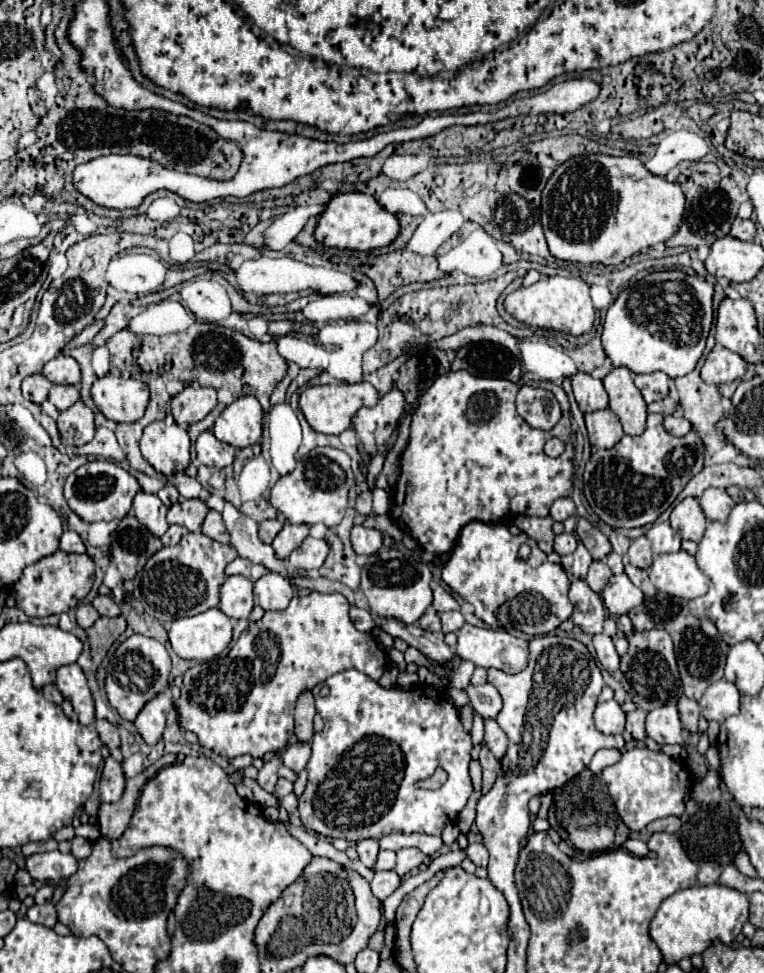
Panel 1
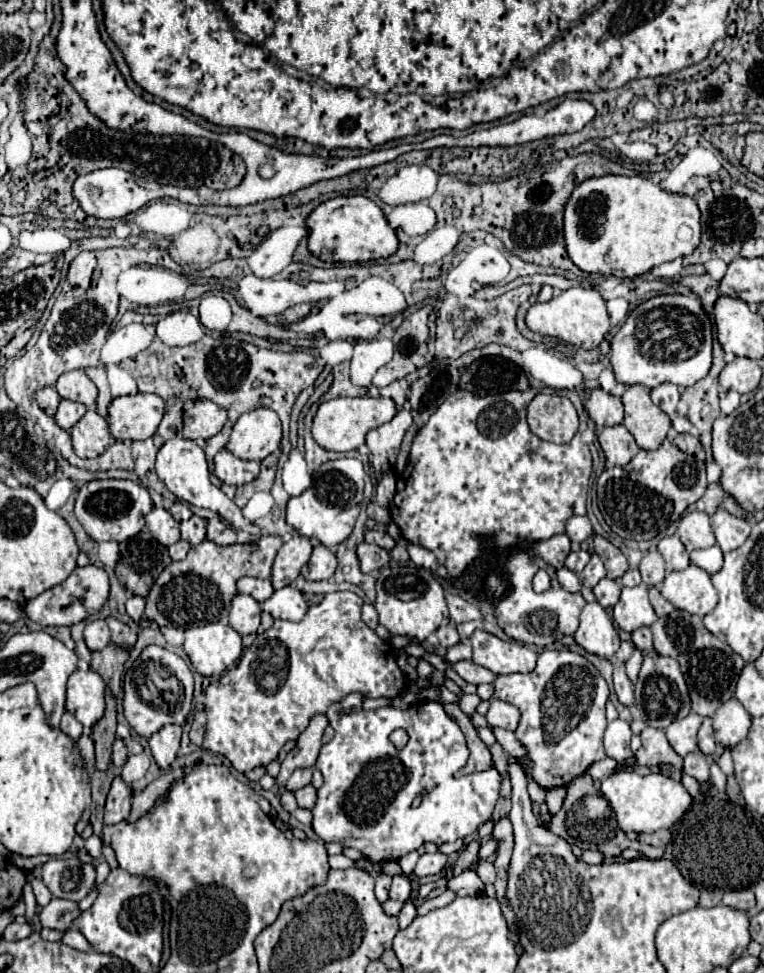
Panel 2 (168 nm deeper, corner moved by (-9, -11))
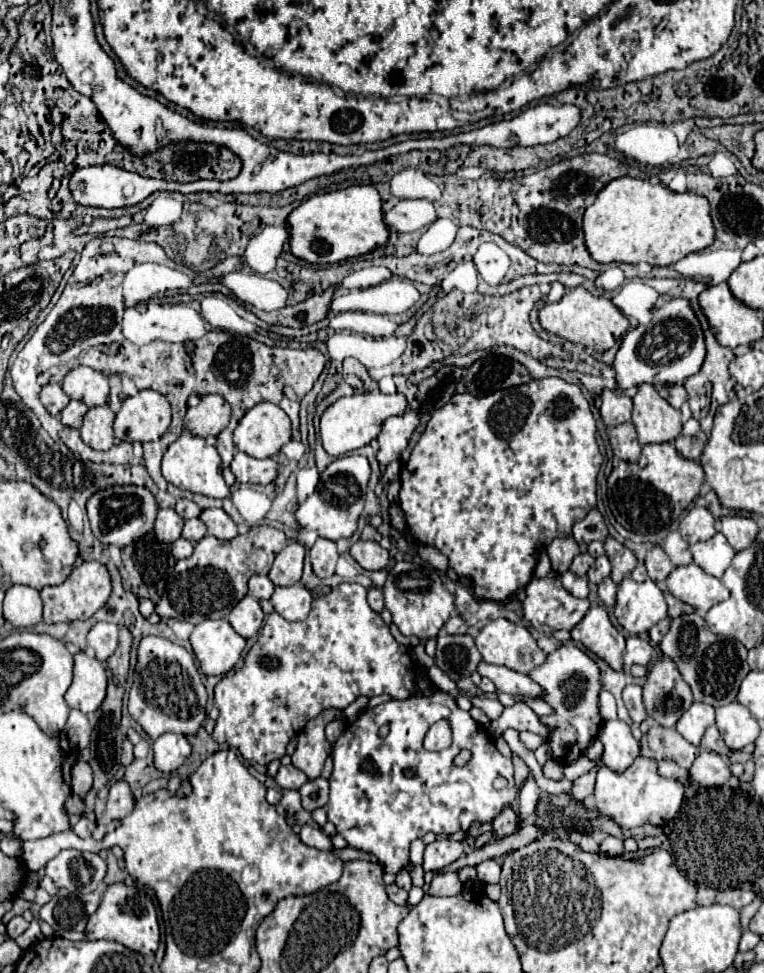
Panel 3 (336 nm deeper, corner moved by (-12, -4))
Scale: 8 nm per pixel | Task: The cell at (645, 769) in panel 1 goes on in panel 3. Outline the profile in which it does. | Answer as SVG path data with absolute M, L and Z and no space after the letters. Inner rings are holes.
M640 756L632 768L624 774L616 774L602 766L596 774L594 800L600 814L612 818L620 828L636 828L644 824L664 826L668 824L676 812L680 810L684 798L684 786L676 780L668 780L658 774L658 762L654 758Z

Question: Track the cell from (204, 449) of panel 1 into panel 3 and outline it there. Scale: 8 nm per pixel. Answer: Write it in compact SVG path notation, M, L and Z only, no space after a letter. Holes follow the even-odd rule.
M238 452L230 464L240 484L270 484L278 476L278 464L272 458L258 460L244 452Z

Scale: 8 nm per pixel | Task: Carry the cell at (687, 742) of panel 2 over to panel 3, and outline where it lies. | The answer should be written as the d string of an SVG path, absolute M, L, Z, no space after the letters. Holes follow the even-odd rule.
M694 702L678 720L676 730L690 742L700 746L700 738L708 726L714 724L714 708L710 704Z

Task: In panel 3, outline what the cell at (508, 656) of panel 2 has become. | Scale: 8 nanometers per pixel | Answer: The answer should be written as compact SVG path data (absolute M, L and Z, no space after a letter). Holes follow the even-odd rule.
M506 618L484 626L476 636L476 646L486 664L506 666L522 674L530 674L546 662L546 654L538 648L526 626L518 626Z

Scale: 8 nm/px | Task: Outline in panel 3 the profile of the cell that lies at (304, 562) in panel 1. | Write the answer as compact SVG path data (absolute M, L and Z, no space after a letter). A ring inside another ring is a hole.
M318 538L316 544L310 550L310 562L314 568L314 574L318 578L328 578L334 574L336 562L338 562L338 550L332 540Z

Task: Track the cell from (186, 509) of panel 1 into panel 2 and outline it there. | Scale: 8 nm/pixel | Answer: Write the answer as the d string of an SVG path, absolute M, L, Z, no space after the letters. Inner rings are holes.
M193 515L187 521L181 521L181 539L189 541L191 545L205 541L205 531L207 531L207 521L197 515Z

